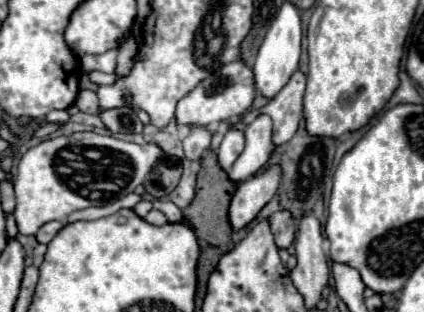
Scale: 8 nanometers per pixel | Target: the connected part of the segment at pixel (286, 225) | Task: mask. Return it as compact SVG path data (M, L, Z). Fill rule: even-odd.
M277 211L271 217L271 231L275 235L275 243L281 249L287 249L293 239L295 239L295 231L297 231L297 221L293 219L291 211Z

